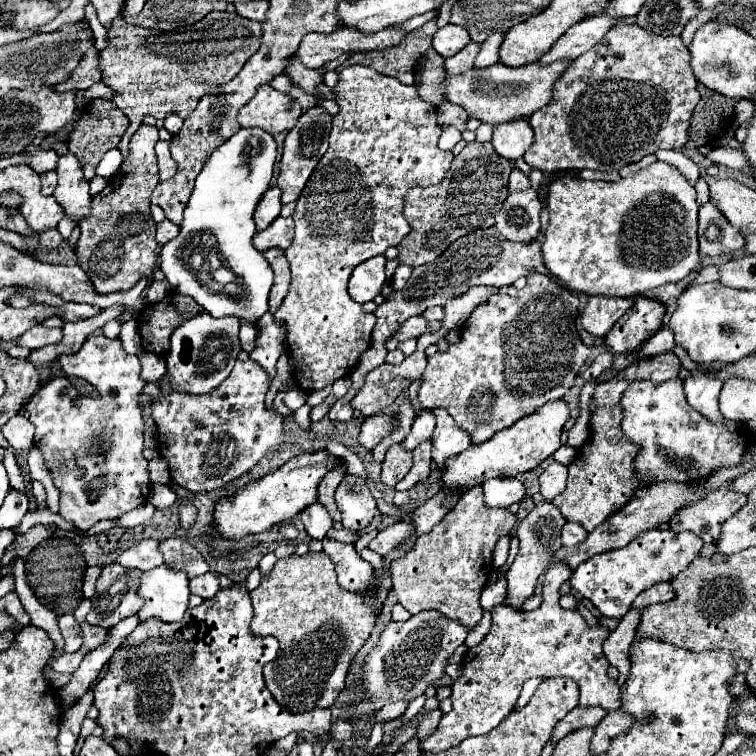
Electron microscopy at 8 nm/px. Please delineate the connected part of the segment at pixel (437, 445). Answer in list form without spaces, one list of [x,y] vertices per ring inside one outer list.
[[[436,408],[432,412],[438,418],[438,424],[436,424],[434,434],[432,434],[432,444],[434,444],[432,458],[436,460],[436,466],[440,470],[444,470],[448,458],[452,458],[452,456],[456,456],[462,450],[472,446],[470,434],[466,430],[462,430],[444,408]]]

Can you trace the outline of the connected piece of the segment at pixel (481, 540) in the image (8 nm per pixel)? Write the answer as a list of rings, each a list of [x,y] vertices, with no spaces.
[[[482,486],[470,488],[458,504],[436,524],[430,532],[422,534],[414,548],[390,564],[392,588],[398,602],[410,612],[438,610],[448,618],[460,620],[472,628],[482,618],[480,592],[486,586],[492,566],[492,550],[500,536],[510,534],[516,516],[506,508],[486,508],[482,504]]]

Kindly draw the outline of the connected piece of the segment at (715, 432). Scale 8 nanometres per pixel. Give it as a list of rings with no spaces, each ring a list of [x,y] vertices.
[[[672,378],[662,384],[652,380],[634,380],[622,394],[622,432],[640,446],[634,458],[634,470],[644,484],[658,482],[684,482],[700,484],[720,468],[736,468],[742,464],[748,448],[736,448],[746,444],[746,432],[738,428],[710,422],[704,414],[694,410],[682,390],[682,380]]]

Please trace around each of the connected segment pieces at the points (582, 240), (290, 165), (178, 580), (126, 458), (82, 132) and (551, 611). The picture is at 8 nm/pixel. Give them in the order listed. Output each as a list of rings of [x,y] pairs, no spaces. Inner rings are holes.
[[[654,162],[648,168],[642,168],[616,182],[562,176],[550,186],[548,208],[550,224],[544,232],[546,240],[542,244],[542,260],[550,276],[554,276],[560,286],[568,288],[570,292],[586,296],[606,294],[632,298],[656,286],[686,278],[700,262],[696,238],[696,190],[678,168],[666,162]]]
[[[312,106],[306,114],[300,116],[300,120],[292,128],[292,132],[286,134],[284,154],[282,154],[282,160],[280,160],[280,174],[278,174],[278,188],[282,190],[282,204],[298,200],[298,196],[304,190],[312,170],[316,168],[318,160],[324,156],[324,152],[328,148],[330,128],[332,128],[332,116],[322,112],[320,106]]]
[[[166,564],[144,572],[138,590],[144,598],[144,606],[138,610],[140,620],[156,616],[164,622],[178,622],[188,610],[188,576]]]
[[[102,334],[88,336],[76,354],[60,356],[60,366],[64,374],[78,376],[92,384],[100,396],[84,396],[76,390],[68,376],[60,376],[40,386],[26,404],[26,412],[30,422],[36,426],[34,442],[44,454],[54,486],[60,490],[60,516],[72,522],[78,530],[88,530],[100,520],[120,518],[134,510],[144,504],[150,494],[148,460],[142,456],[144,418],[138,402],[146,382],[140,378],[138,356],[124,352],[118,338],[112,340]],[[98,442],[99,446],[96,445]],[[94,452],[100,455],[104,452],[104,462],[100,462],[98,468],[94,468]],[[94,476],[104,476],[108,486],[96,502],[88,500],[84,494],[86,482],[92,482]]]
[[[96,98],[86,106],[76,130],[72,132],[72,136],[68,140],[68,148],[70,148],[70,152],[74,152],[78,156],[80,164],[84,168],[84,178],[86,180],[92,180],[96,176],[96,168],[98,168],[102,156],[108,150],[118,146],[118,142],[120,142],[120,138],[122,138],[122,134],[126,132],[128,126],[130,126],[130,122],[126,120],[126,116],[116,106],[112,106],[110,100]]]
[[[564,562],[554,564],[544,574],[546,578],[542,584],[542,598],[531,596],[524,602],[523,610],[514,610],[506,604],[492,608],[492,626],[488,634],[478,646],[468,648],[468,652],[464,654],[462,676],[454,682],[450,694],[452,712],[444,714],[436,732],[422,742],[422,750],[442,752],[460,744],[464,738],[488,734],[502,722],[504,716],[514,710],[522,684],[534,676],[572,678],[578,684],[578,705],[582,708],[620,708],[620,700],[616,700],[616,692],[620,690],[616,680],[606,676],[610,662],[606,660],[606,654],[602,650],[602,644],[608,638],[610,630],[600,622],[596,622],[596,626],[590,626],[578,610],[566,610],[558,604],[560,586],[570,578],[570,574],[572,572]]]

